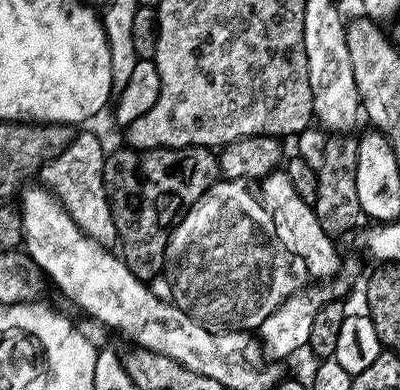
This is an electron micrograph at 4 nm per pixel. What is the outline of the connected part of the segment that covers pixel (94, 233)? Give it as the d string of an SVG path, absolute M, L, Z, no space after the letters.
M79 132L73 139L72 145L41 166L39 177L41 184L52 191L62 204L74 223L90 239L96 240L105 247L113 246L117 242L115 222L112 221L110 202L106 195L106 184L103 181L103 165L105 163L106 148L92 133Z

